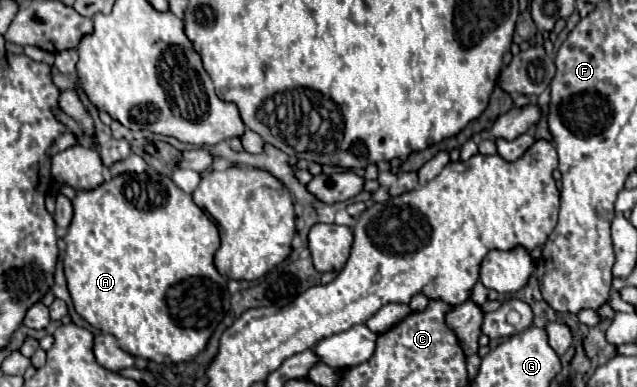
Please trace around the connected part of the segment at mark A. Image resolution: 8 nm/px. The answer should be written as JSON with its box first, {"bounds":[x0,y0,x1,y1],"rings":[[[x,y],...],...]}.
{"bounds":[63,172,231,364],"rings":[[[157,172],[121,174],[121,176],[111,178],[109,182],[103,182],[95,190],[77,192],[77,196],[73,200],[73,208],[75,208],[73,222],[67,230],[67,236],[63,238],[67,244],[63,260],[65,260],[65,276],[67,276],[69,294],[73,298],[77,314],[83,320],[87,320],[93,328],[107,332],[107,334],[113,334],[125,352],[139,356],[139,358],[147,358],[147,360],[153,360],[159,364],[169,364],[169,362],[189,362],[197,354],[201,354],[207,348],[207,342],[209,342],[213,330],[223,320],[223,316],[227,314],[229,304],[231,304],[231,294],[227,290],[227,278],[223,278],[213,264],[213,256],[219,248],[219,230],[217,230],[215,222],[201,208],[197,208],[193,198],[189,194],[185,194],[181,188],[177,188],[171,178],[161,176]]]}

